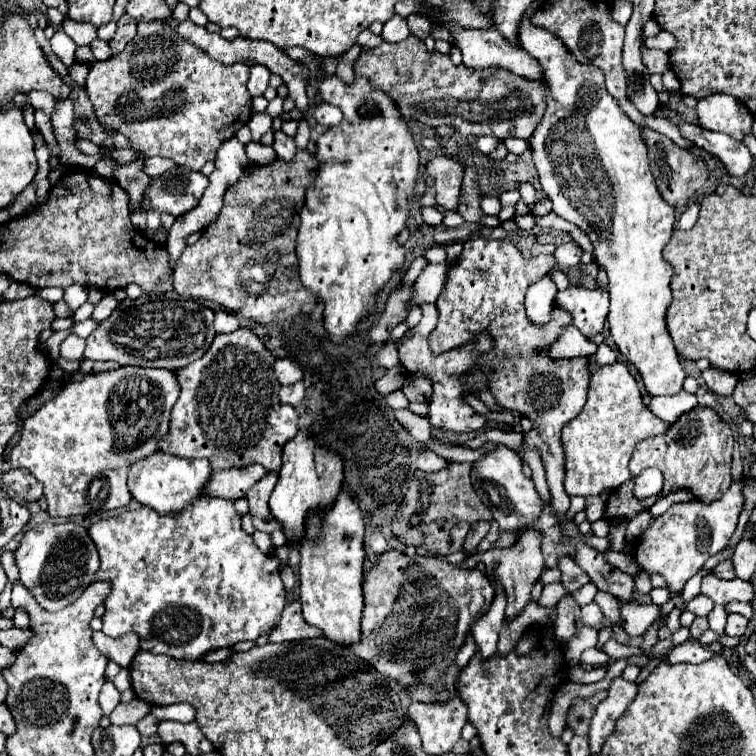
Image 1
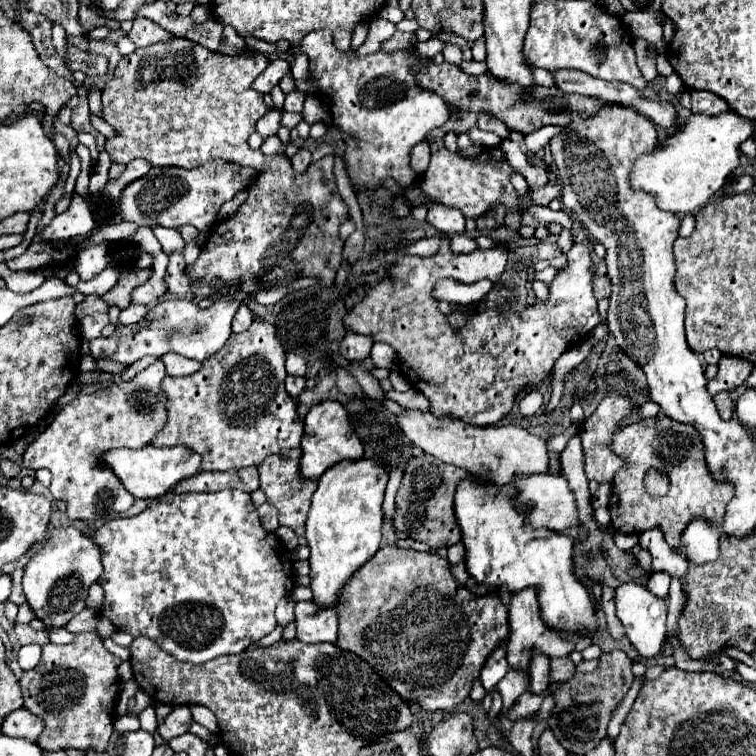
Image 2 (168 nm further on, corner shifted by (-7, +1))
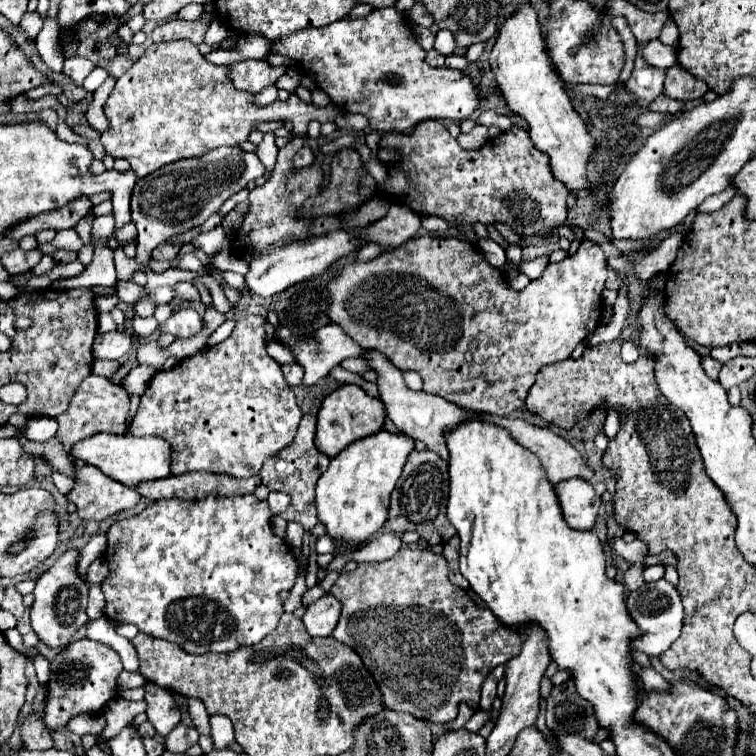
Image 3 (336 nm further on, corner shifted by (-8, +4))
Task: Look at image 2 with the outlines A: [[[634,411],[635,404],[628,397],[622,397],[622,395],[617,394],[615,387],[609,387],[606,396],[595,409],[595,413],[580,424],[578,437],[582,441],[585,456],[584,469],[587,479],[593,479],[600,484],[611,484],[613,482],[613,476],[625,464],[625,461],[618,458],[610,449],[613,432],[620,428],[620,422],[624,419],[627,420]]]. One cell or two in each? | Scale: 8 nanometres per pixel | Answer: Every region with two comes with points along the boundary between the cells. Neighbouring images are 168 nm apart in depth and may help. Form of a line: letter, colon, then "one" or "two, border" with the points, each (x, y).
A: one

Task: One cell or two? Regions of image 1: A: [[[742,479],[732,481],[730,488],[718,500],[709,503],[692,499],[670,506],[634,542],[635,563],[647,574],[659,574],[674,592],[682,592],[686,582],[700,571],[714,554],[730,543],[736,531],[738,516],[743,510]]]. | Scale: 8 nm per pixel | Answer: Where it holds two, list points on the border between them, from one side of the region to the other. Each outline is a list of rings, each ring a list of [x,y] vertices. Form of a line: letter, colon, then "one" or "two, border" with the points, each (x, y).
A: one

